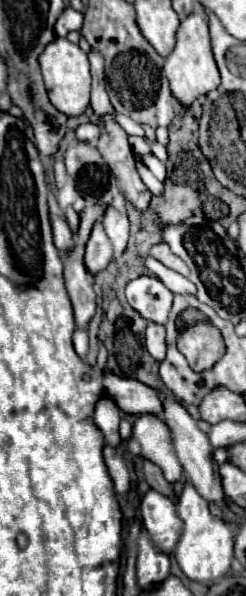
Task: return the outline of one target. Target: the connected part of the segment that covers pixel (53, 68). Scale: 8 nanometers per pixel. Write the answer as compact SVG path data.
M56 38L44 48L44 54L40 54L40 70L52 106L66 116L80 116L90 104L90 64L86 52L66 38Z

